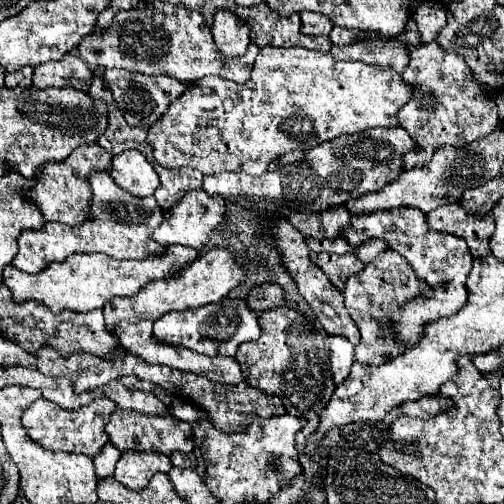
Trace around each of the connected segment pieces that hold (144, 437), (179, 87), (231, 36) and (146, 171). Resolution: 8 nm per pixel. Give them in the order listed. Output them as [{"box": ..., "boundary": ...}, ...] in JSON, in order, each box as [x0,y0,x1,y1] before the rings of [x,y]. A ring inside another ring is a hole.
[{"box":[105,409,193,455],"boundary":[[[115,409],[109,423],[105,425],[105,431],[109,435],[109,441],[119,451],[127,451],[127,449],[161,451],[165,455],[171,455],[173,451],[181,451],[181,453],[193,451],[193,427],[191,427],[191,423],[181,421],[181,419],[173,417],[171,413],[149,417],[145,413],[137,413],[131,409]]]},{"box":[103,69,193,127],"boundary":[[[105,69],[103,75],[105,87],[111,89],[113,99],[117,101],[125,121],[129,125],[137,125],[137,127],[151,127],[153,123],[157,123],[163,113],[167,111],[167,107],[177,101],[177,97],[181,97],[181,93],[185,93],[193,83],[181,83],[179,79],[171,79],[167,75],[143,75],[143,73],[131,73],[131,71],[123,71],[123,69]]]},{"box":[211,9,251,57],"boundary":[[[217,9],[211,31],[217,49],[225,57],[241,57],[251,43],[247,21],[235,17],[235,13],[229,9]]]},{"box":[111,149,159,197],"boundary":[[[127,149],[113,157],[111,177],[125,191],[135,197],[149,197],[159,187],[159,177],[153,165],[145,159],[143,153],[135,149]],[[115,169],[115,171],[113,171]]]}]

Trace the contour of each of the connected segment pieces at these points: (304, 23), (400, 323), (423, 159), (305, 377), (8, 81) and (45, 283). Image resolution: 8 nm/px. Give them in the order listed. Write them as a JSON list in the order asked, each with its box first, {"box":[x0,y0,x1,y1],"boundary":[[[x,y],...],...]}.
[{"box":[301,13,333,35],"boundary":[[[301,13],[301,33],[303,35],[329,35],[333,29],[331,21],[321,13]]]},{"box":[343,207,471,343],"boundary":[[[407,207],[407,209],[389,209],[389,211],[375,211],[367,217],[353,217],[351,215],[351,221],[343,233],[351,245],[359,245],[371,237],[377,237],[377,239],[383,239],[393,251],[397,251],[399,255],[403,255],[407,259],[407,263],[413,267],[413,271],[423,279],[427,281],[433,289],[435,289],[435,295],[431,299],[425,299],[425,297],[419,297],[419,301],[411,301],[411,305],[405,305],[399,313],[395,313],[395,327],[399,331],[399,339],[401,341],[407,341],[407,343],[415,343],[419,341],[419,335],[423,335],[423,325],[427,321],[433,321],[433,317],[441,317],[441,315],[451,315],[451,313],[457,313],[465,301],[467,301],[467,289],[465,289],[465,281],[467,281],[467,275],[471,271],[471,251],[467,247],[467,243],[455,235],[447,235],[447,233],[441,233],[441,231],[435,231],[427,225],[427,217],[419,211],[419,209],[413,209],[413,207]]]},{"box":[399,43,497,169],"boundary":[[[427,43],[419,47],[411,47],[411,65],[401,73],[405,81],[415,85],[421,95],[413,95],[409,103],[399,111],[399,125],[411,133],[413,141],[425,153],[407,153],[407,169],[419,167],[431,161],[431,153],[441,145],[463,147],[475,139],[489,135],[497,119],[497,105],[495,89],[481,87],[479,81],[473,77],[473,71],[465,69],[465,59],[459,53],[447,53],[437,43]]]},{"box":[235,307,341,479],"boundary":[[[275,307],[267,309],[259,315],[259,325],[263,329],[257,343],[243,343],[237,349],[235,359],[241,365],[241,371],[249,385],[263,389],[271,395],[277,395],[287,413],[295,417],[307,419],[307,425],[300,430],[295,439],[295,449],[299,453],[299,461],[305,469],[305,479],[317,479],[321,475],[321,461],[327,457],[327,449],[331,449],[333,443],[339,443],[341,433],[339,429],[329,431],[317,445],[315,451],[307,453],[307,438],[319,425],[319,413],[325,409],[325,405],[331,401],[331,395],[335,391],[335,383],[329,373],[329,361],[325,353],[325,341],[323,335],[315,331],[315,327],[295,309],[289,307]]]},{"box":[5,67,33,87],"boundary":[[[21,67],[19,71],[15,71],[15,73],[7,73],[5,75],[5,85],[7,87],[31,87],[33,83],[31,83],[31,79],[33,79],[33,67]]]},{"box":[3,245,199,313],"boundary":[[[171,245],[165,249],[163,255],[153,253],[137,261],[135,259],[119,261],[103,253],[75,253],[67,257],[63,263],[53,263],[43,273],[37,273],[37,275],[29,275],[15,269],[13,265],[7,265],[7,269],[3,269],[3,279],[5,279],[5,285],[11,289],[15,301],[37,299],[57,313],[63,309],[93,311],[93,309],[105,307],[105,303],[113,297],[139,293],[149,281],[167,279],[181,273],[197,257],[199,257],[199,251],[185,245]]]}]

